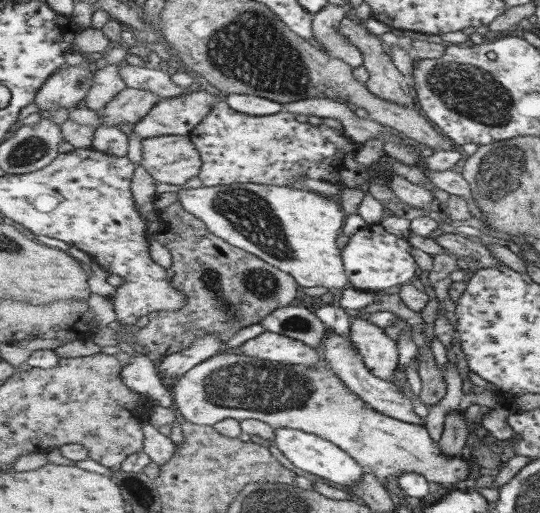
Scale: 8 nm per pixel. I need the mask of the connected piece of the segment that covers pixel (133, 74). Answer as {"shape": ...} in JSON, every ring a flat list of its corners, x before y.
{"shape":[[122,63,120,75,128,87,151,90,159,94,161,99,173,98,191,92,191,90,175,84,172,81,171,75,154,68,125,65]]}

